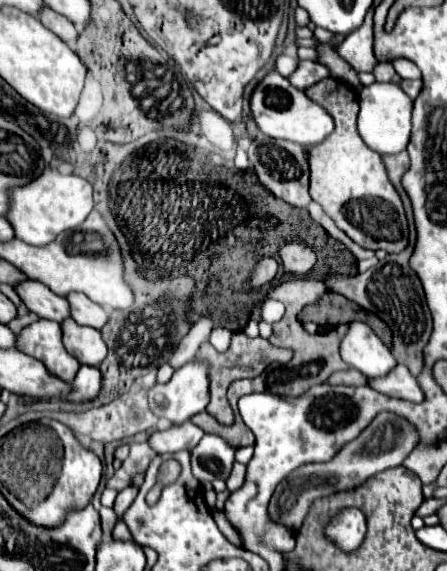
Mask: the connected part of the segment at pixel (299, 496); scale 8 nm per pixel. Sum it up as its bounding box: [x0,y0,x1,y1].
[271,413,417,531]

